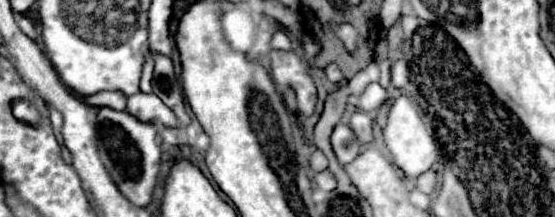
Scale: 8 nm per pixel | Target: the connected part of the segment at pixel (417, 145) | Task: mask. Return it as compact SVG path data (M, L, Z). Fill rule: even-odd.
M400 95L390 109L388 123L384 127L384 141L386 141L388 151L392 153L394 163L408 177L418 177L418 175L426 173L438 161L438 155L440 155L440 147L438 147L434 129L422 121L422 117L416 111L416 105L404 95Z

